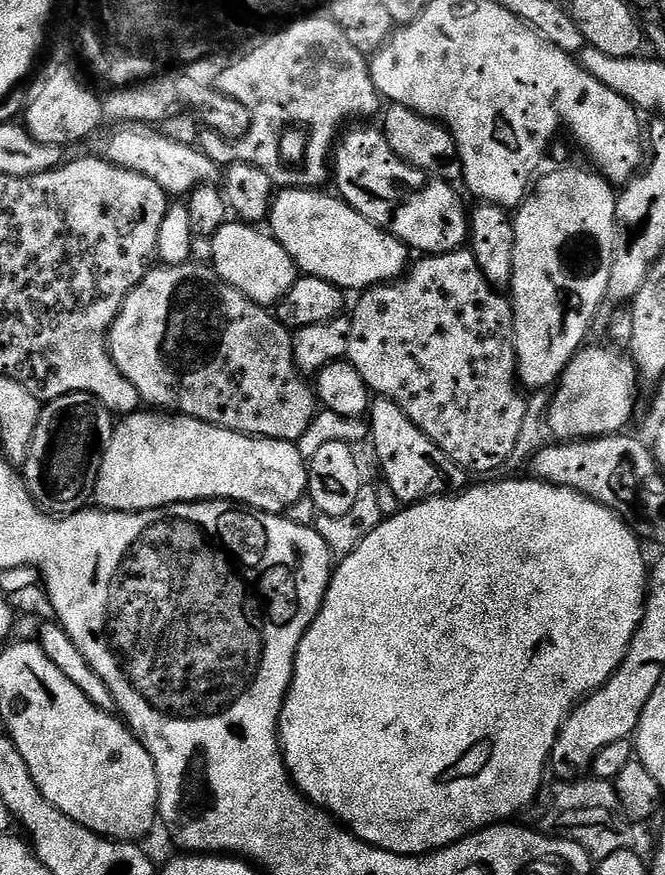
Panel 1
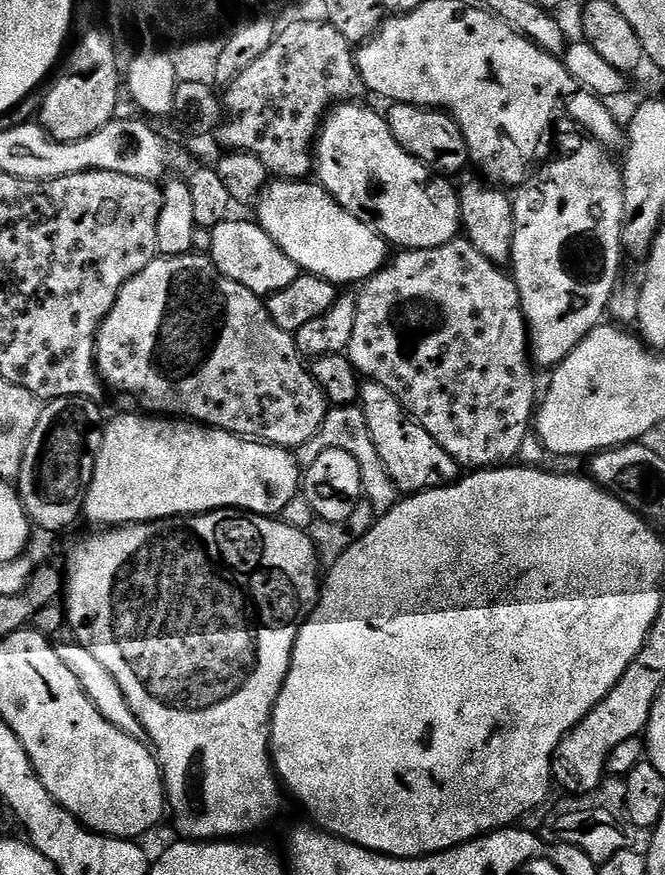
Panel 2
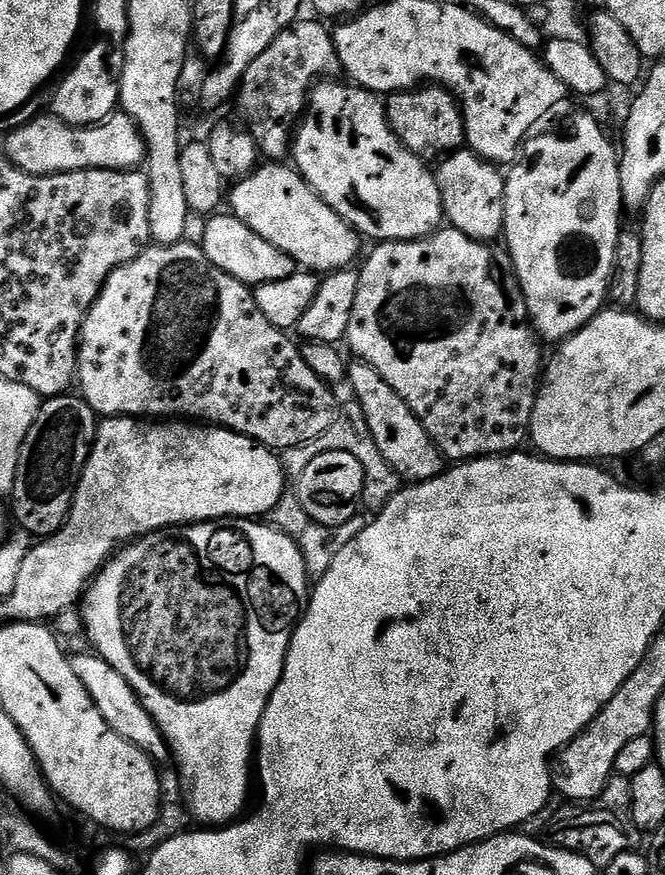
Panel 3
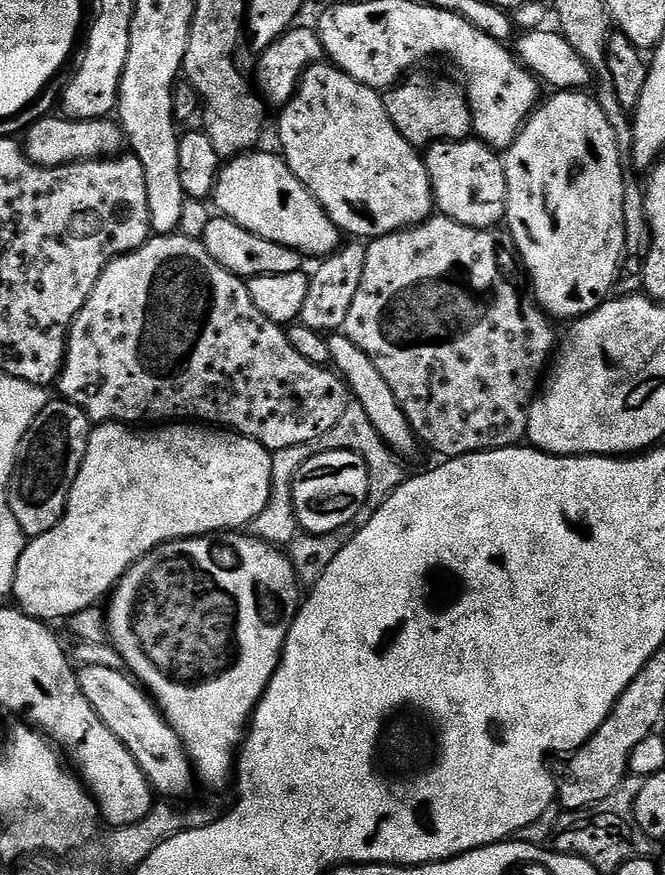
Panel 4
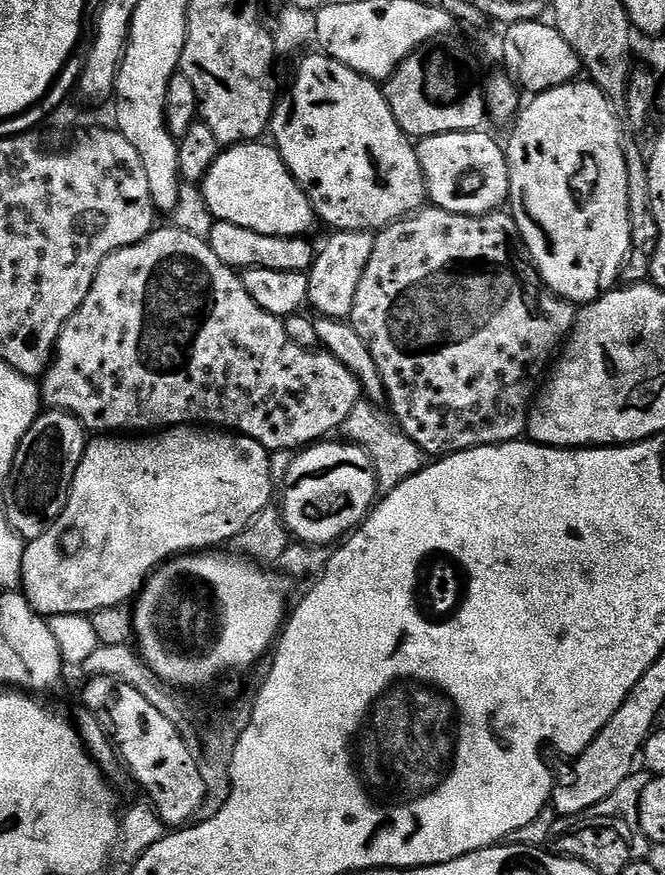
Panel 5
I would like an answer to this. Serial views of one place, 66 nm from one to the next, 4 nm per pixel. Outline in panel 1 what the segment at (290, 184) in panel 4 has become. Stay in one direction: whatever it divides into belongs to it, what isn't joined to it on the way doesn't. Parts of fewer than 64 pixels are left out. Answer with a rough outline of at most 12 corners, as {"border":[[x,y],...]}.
{"border":[[275,193],[270,232],[305,276],[367,290],[408,245],[339,195]]}

